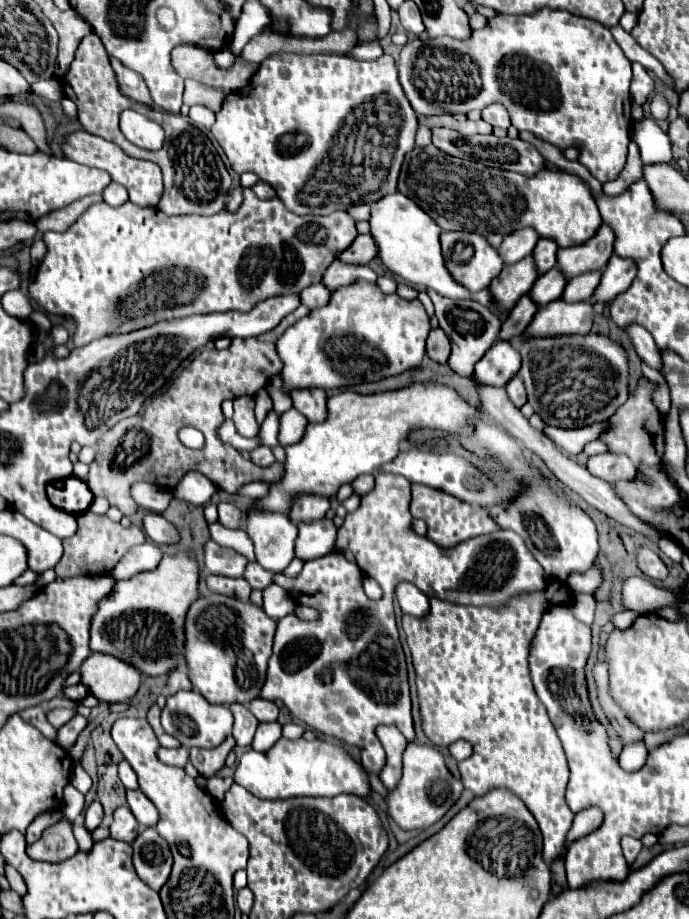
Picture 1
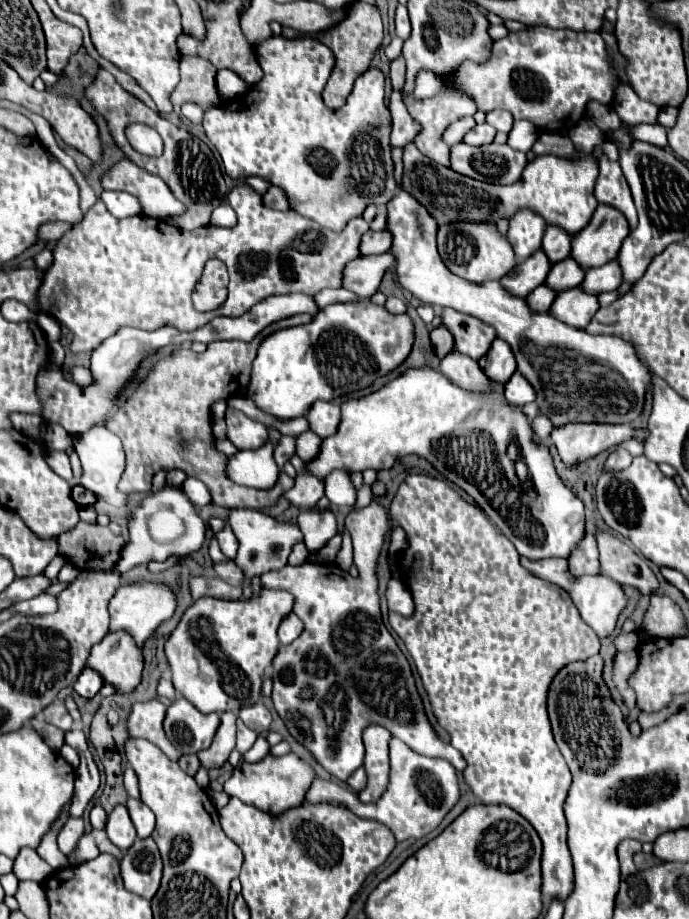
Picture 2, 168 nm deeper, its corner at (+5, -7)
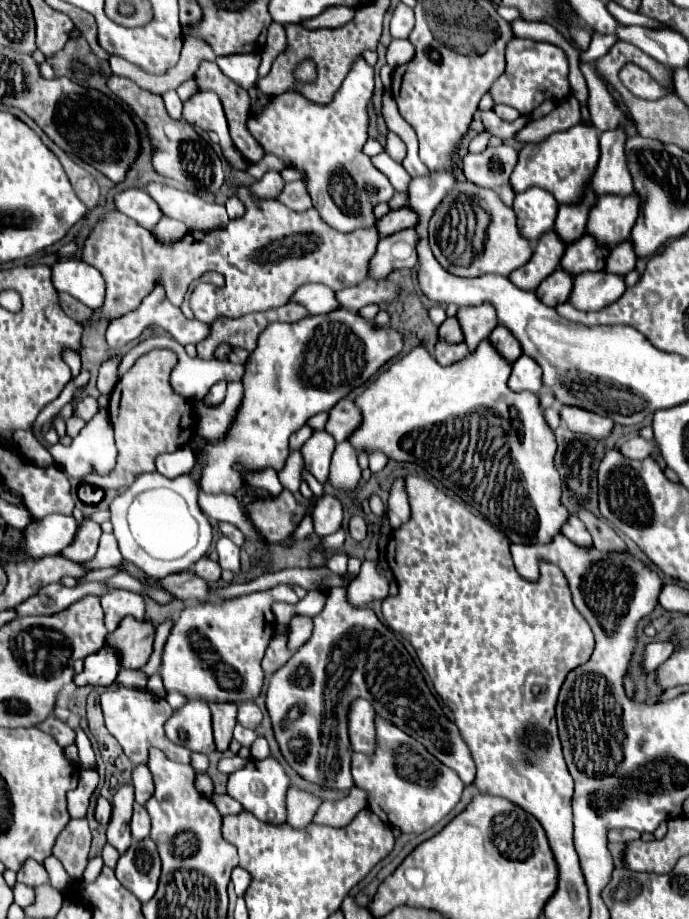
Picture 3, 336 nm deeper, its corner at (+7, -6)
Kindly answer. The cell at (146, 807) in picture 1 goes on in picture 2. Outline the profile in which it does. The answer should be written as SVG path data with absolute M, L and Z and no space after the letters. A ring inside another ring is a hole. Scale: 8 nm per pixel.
M128 798L126 808L132 818L132 824L136 826L138 838L148 838L154 830L154 812L142 800L136 800L136 798Z

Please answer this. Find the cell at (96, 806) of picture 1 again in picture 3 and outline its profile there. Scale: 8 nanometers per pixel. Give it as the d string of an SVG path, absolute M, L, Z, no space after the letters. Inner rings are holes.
M98 797L98 805L96 805L96 819L102 823L102 825L108 825L112 817L112 803L104 797Z

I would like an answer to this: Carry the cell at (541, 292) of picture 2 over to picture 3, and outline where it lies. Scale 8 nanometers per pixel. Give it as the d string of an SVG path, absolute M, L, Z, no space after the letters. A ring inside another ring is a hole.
M556 269L540 287L536 289L536 295L540 301L548 307L556 307L560 303L566 303L570 293L572 293L572 275L566 273L564 269Z

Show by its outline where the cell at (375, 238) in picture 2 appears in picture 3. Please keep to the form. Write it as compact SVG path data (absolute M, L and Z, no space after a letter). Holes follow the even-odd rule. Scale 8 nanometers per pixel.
M404 205L404 207L396 209L396 211L390 211L388 215L384 215L380 219L378 233L382 237L386 237L390 233L398 233L398 231L414 227L414 225L418 225L418 213L412 211L412 209L408 209L408 205Z

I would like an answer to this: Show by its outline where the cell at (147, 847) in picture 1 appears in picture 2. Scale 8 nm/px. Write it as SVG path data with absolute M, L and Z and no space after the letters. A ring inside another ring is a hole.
M138 838L122 858L122 878L130 892L152 898L160 886L162 860L152 838Z

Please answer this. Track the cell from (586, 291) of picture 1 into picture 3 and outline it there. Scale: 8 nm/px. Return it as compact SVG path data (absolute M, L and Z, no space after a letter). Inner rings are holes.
M630 239L618 243L610 249L610 255L606 259L606 269L610 273L628 273L636 265L636 253Z

